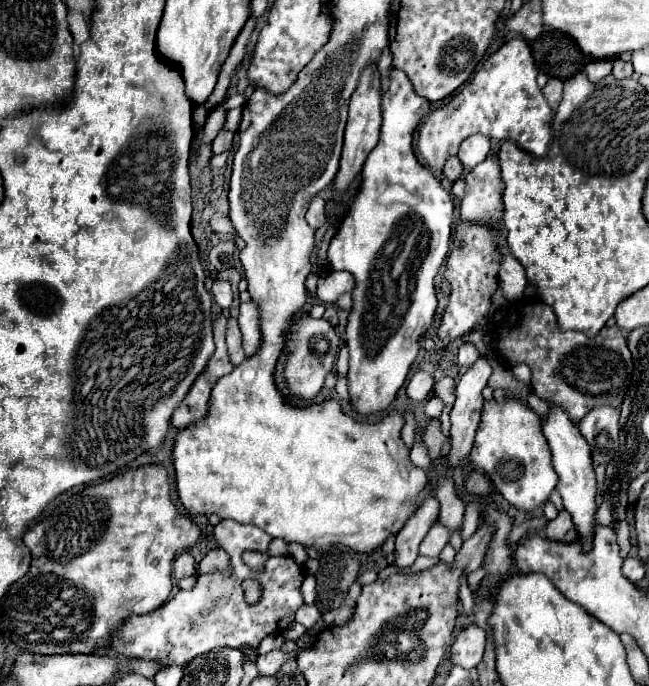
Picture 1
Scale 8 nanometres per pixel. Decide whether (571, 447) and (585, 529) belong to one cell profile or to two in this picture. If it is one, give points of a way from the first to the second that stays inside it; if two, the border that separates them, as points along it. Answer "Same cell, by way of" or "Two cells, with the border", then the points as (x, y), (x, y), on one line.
Same cell, by way of (580, 484), (581, 520)

